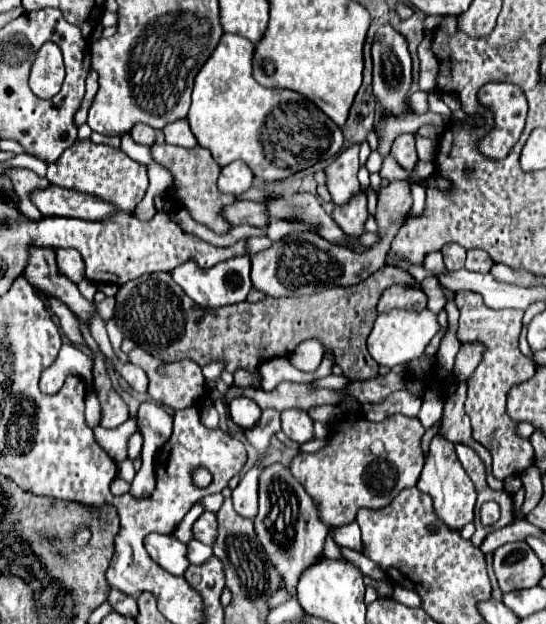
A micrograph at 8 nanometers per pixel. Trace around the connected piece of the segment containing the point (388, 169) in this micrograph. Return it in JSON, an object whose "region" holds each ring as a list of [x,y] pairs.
{"region":[[[388,154],[388,156],[384,156],[380,176],[386,178],[386,180],[408,180],[412,176],[412,172],[400,170],[400,164],[392,158],[392,154]]]}

